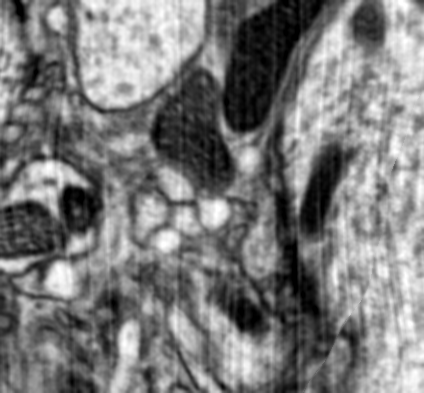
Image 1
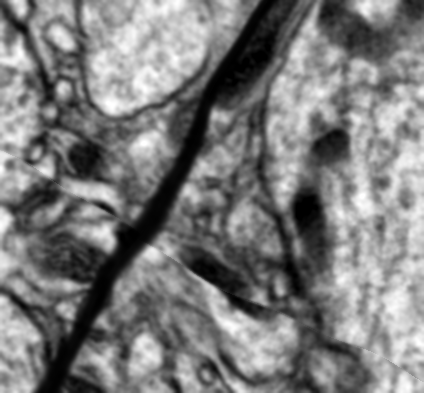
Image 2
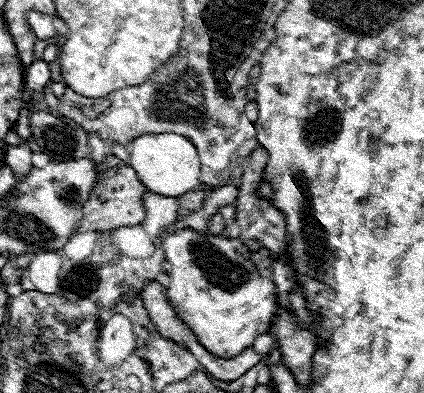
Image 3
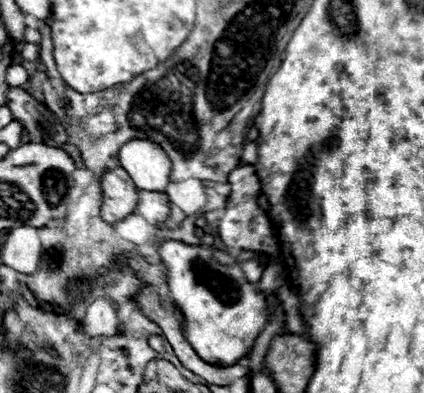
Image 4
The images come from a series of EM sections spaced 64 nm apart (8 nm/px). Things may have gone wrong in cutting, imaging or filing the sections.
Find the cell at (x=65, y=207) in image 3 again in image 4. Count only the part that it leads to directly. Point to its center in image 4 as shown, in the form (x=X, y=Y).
(x=28, y=187)

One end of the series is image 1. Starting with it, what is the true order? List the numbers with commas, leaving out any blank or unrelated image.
1, 4, 2, 3

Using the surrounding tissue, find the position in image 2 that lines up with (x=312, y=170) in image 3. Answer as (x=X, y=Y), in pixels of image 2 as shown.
(x=322, y=197)

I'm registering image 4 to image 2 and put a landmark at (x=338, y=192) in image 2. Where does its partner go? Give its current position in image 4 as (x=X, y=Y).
(x=329, y=189)

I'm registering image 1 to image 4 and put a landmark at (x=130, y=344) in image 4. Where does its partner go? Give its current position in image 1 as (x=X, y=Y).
(x=151, y=369)

